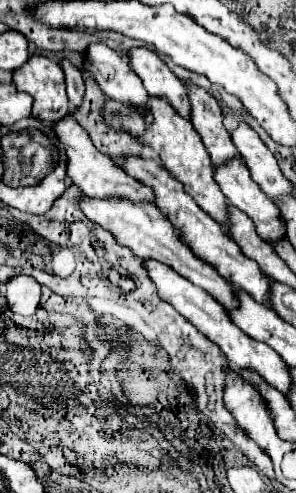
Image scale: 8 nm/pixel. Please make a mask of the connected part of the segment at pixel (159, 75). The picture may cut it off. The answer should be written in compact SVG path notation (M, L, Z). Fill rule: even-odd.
M134 47L128 51L128 63L132 71L142 79L148 95L164 97L172 103L172 107L186 119L190 113L188 93L184 83L168 69L168 65L148 47Z

